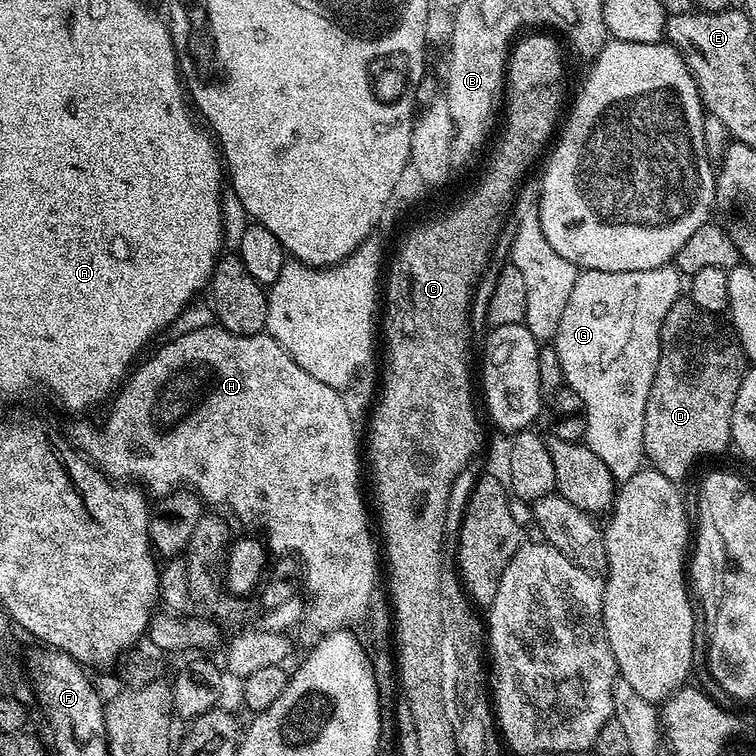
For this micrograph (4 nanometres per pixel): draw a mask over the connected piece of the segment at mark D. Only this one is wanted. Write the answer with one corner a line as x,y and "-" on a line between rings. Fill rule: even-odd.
681,298
670,306
670,314
666,314
662,322
660,357
650,386
650,398
646,402
644,454
651,467
677,482
683,481
695,460
729,451
732,442
730,410
734,410
734,394
738,394
738,386
744,377
746,357
733,333
716,320
719,319
713,313
703,312
690,298

